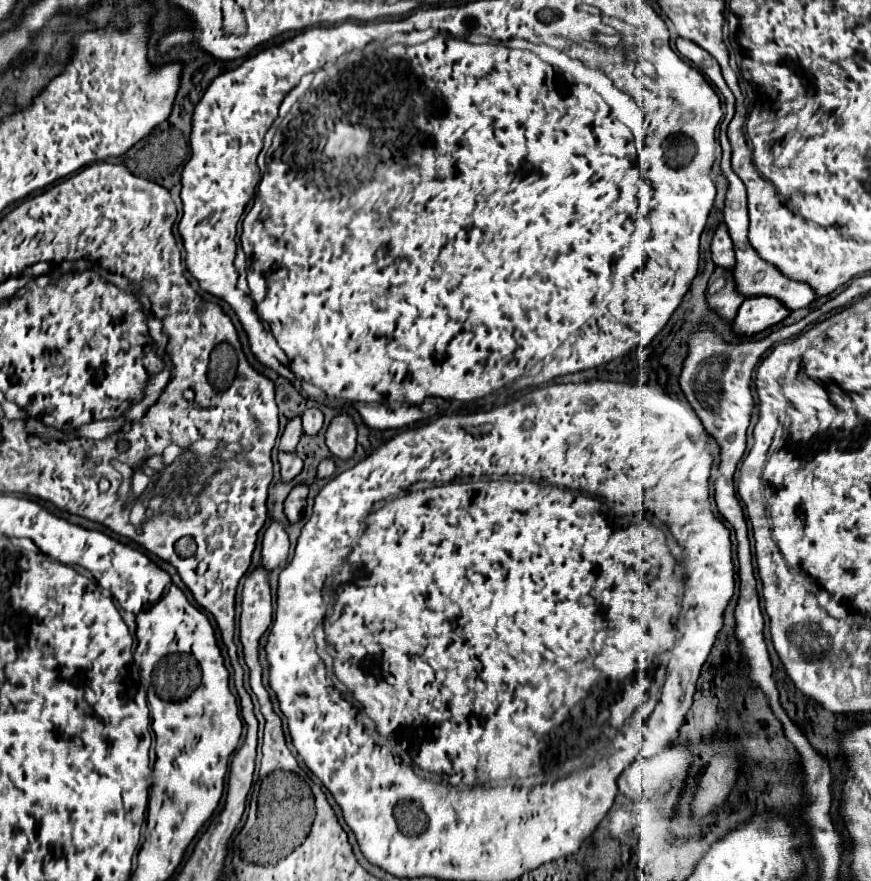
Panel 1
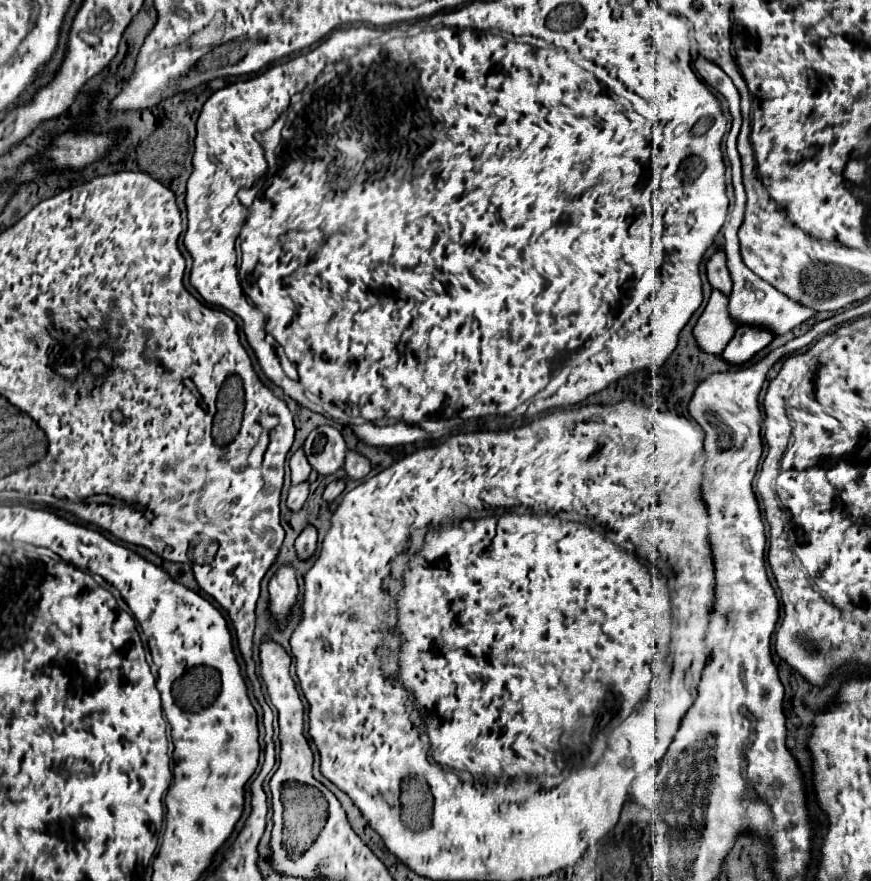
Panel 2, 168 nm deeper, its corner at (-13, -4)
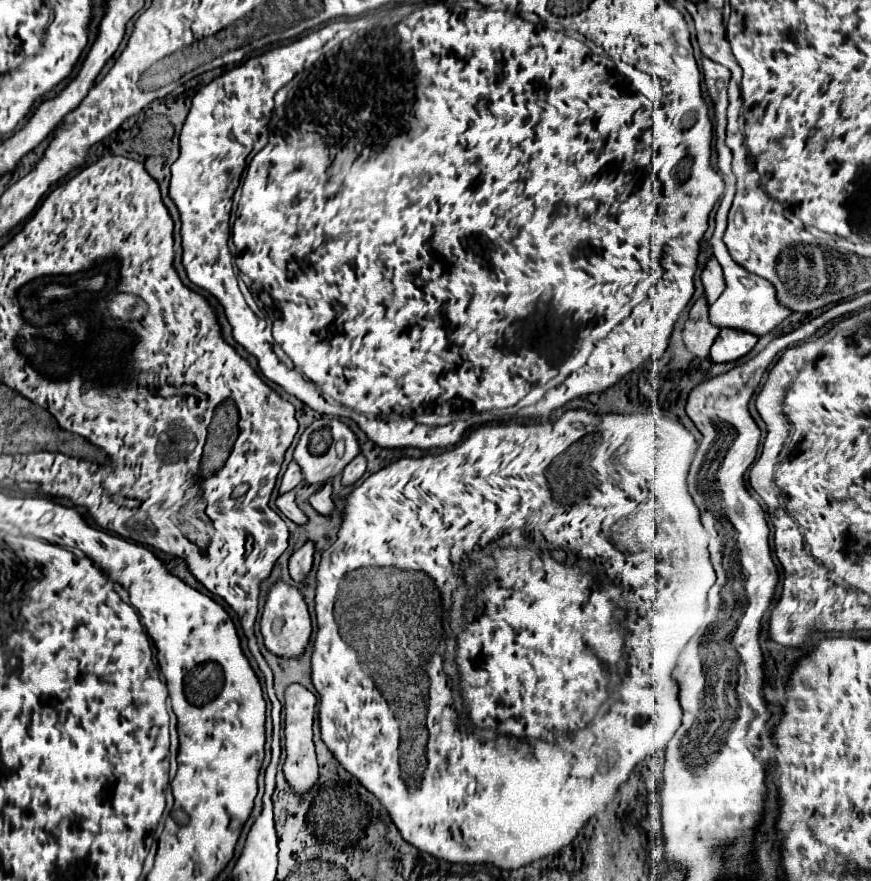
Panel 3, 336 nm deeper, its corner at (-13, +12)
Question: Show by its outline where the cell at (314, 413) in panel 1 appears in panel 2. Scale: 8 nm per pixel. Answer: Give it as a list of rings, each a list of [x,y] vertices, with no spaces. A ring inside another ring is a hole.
[[[317,426],[305,440],[305,454],[319,474],[327,476],[337,472],[345,462],[345,440],[333,426]]]

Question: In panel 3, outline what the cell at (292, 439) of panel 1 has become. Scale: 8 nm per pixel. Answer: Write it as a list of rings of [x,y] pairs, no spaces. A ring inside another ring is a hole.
[[[291,462],[291,464],[289,464],[289,468],[287,468],[287,472],[283,474],[281,494],[295,490],[295,488],[297,488],[297,484],[299,484],[301,480],[303,480],[303,476],[301,476],[301,468],[299,468],[295,462]]]

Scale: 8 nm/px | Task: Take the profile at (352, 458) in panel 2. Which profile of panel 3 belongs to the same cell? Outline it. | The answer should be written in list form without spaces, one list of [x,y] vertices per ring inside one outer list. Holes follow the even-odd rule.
[[[359,454],[347,468],[345,468],[345,472],[343,472],[343,486],[355,486],[361,478],[363,478],[363,474],[365,474],[365,458],[363,458],[363,454]]]

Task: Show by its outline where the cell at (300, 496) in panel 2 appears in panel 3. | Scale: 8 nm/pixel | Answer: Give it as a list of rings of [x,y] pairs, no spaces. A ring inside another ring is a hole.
[[[287,492],[287,494],[279,496],[279,498],[277,498],[277,506],[279,506],[279,510],[281,510],[291,522],[295,522],[295,524],[299,524],[299,526],[307,524],[305,512],[303,512],[303,510],[297,506],[297,502],[295,502],[295,492]]]

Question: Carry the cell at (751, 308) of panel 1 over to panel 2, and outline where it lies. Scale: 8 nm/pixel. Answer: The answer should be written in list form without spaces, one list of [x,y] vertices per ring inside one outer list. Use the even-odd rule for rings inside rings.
[[[737,328],[733,340],[723,350],[723,358],[731,364],[743,364],[749,358],[753,358],[759,350],[763,350],[773,340],[773,332],[767,332],[767,328]]]

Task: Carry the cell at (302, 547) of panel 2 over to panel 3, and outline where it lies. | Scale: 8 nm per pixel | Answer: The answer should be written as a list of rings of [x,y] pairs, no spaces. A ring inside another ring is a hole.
[[[307,542],[301,550],[297,550],[289,560],[289,574],[297,584],[305,584],[311,568],[313,568],[313,544]]]

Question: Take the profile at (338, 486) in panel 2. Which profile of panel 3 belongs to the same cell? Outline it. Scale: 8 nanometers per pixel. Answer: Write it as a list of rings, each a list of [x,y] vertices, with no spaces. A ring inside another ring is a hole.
[[[331,484],[321,486],[321,488],[309,498],[309,502],[311,502],[311,506],[313,506],[319,514],[331,516],[333,510],[335,510],[335,504],[333,504],[333,500],[331,500]]]

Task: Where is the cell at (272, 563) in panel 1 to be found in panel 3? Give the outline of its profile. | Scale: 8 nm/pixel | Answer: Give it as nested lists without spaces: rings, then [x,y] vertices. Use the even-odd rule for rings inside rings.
[[[277,582],[271,588],[263,616],[261,616],[261,634],[263,634],[263,640],[265,640],[265,648],[269,652],[273,652],[275,656],[287,658],[287,660],[295,660],[295,658],[303,656],[303,652],[309,644],[309,638],[313,634],[313,628],[311,628],[307,604],[305,604],[299,588],[287,586],[285,582]]]

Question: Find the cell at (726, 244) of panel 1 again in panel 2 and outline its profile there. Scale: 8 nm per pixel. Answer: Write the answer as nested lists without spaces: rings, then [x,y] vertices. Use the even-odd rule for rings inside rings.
[[[717,250],[711,260],[707,262],[707,276],[709,276],[709,282],[713,288],[729,294],[731,292],[731,286],[733,286],[733,280],[729,276],[729,268],[725,264],[725,252]]]

